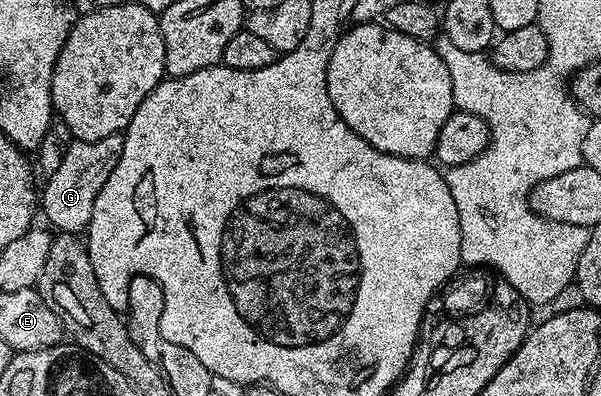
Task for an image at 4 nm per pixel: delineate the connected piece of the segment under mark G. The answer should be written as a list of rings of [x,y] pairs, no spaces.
[[[123,135],[101,137],[101,141],[81,143],[72,142],[68,146],[65,157],[61,157],[61,165],[57,165],[57,173],[53,173],[44,183],[41,191],[41,211],[47,214],[50,226],[59,233],[83,233],[93,217],[93,205],[97,201],[97,193],[109,181],[109,173],[117,165],[123,148]]]

